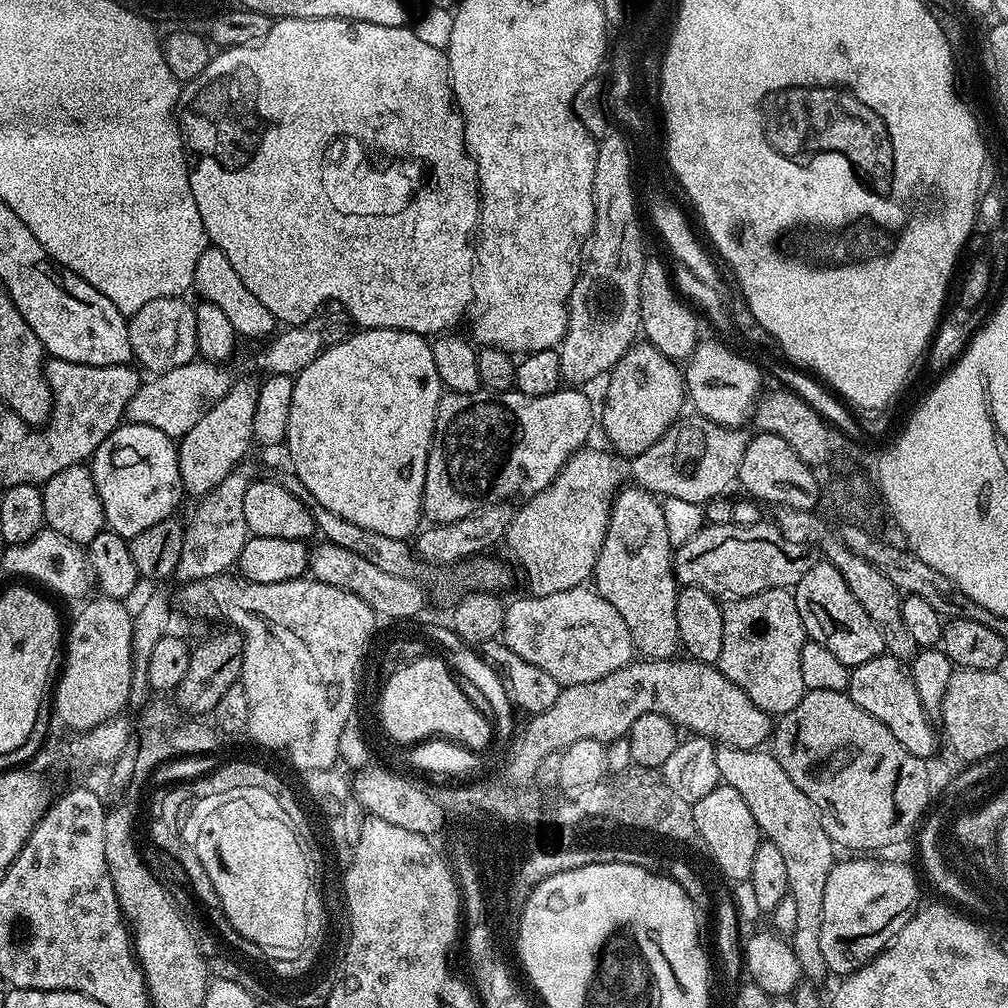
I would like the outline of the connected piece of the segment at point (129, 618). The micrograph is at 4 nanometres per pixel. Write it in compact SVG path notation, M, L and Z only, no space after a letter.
M101 595L99 597L100 600L92 600L88 605L85 606L84 609L81 610L80 613L76 616L76 621L72 624L72 629L67 629L66 632L66 655L62 660L62 668L64 664L64 673L59 676L54 684L54 692L56 688L56 704L54 703L54 712L58 717L59 723L60 720L65 724L68 728L76 728L75 731L77 733L87 732L88 729L93 728L94 726L98 726L102 722L106 722L112 716L121 715L129 707L128 699L130 698L130 686L131 686L131 676L132 676L132 650L131 650L131 642L132 642L132 622L133 622L133 613L129 610L128 612L128 604L118 601L112 600L106 595Z

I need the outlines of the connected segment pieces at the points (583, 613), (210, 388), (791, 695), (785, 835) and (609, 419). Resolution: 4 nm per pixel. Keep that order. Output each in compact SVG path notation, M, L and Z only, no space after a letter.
M581 586L549 596L528 594L525 597L525 600L516 600L505 607L502 642L514 650L518 658L526 658L526 662L538 666L538 670L546 670L546 674L550 674L550 678L554 678L560 685L594 682L632 663L632 639L626 622L622 622L622 614L618 614L618 610L614 610L614 606L610 606L610 602L602 599L591 587Z
M200 358L148 378L152 380L145 379L134 398L130 398L127 423L150 426L154 430L162 430L162 434L167 436L183 438L203 418L204 413L228 393L230 379L224 368L219 363Z
M771 588L753 596L732 598L723 605L722 654L718 667L763 712L794 710L806 691L802 682L802 646L806 633L795 595L786 588Z
M717 747L716 757L718 758L718 772L721 781L728 784L746 801L750 806L750 814L754 814L754 822L758 822L763 839L767 843L778 846L782 859L786 862L786 878L788 879L788 890L798 906L798 926L794 926L790 937L790 943L794 954L798 958L798 966L801 973L809 981L820 982L824 975L829 975L829 968L826 966L826 958L822 958L822 897L826 894L826 878L830 878L830 870L834 863L834 845L831 838L820 821L818 810L794 782L790 782L790 774L782 770L778 758L768 750L738 750L737 748Z
M636 342L624 357L612 367L607 377L608 389L604 392L604 428L612 444L624 454L645 452L651 444L660 439L673 424L681 419L684 404L686 408L686 385L681 365L659 352L649 342Z

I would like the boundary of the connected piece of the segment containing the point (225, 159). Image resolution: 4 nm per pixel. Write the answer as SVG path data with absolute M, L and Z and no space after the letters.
M286 16L277 19L273 23L270 34L261 44L243 44L237 48L225 48L217 51L209 59L206 70L198 74L198 78L187 81L186 88L192 93L187 93L186 103L179 109L178 123L180 136L184 139L187 155L190 157L188 177L190 178L190 190L194 194L194 202L198 202L198 214L202 214L202 226L206 230L211 247L222 250L226 258L230 258L230 266L242 278L246 290L274 314L274 318L281 325L295 326L304 324L313 319L321 311L327 300L337 300L343 311L350 317L353 325L365 328L397 328L403 332L417 332L418 335L428 338L433 334L444 334L452 328L464 316L464 311L472 304L472 288L474 292L474 269L476 268L476 250L478 247L478 233L480 231L480 179L473 175L472 169L475 160L468 151L468 144L464 140L464 120L460 116L460 109L454 103L452 95L452 82L448 75L448 58L441 49L422 42L416 36L411 27L391 28L390 26L378 26L365 20L339 20L338 18L306 18L305 16Z

